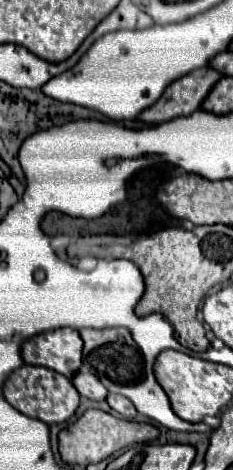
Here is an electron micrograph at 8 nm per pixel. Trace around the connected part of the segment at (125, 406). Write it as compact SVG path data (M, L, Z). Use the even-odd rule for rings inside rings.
M110 393L106 401L108 401L108 405L110 405L116 413L120 413L120 415L126 417L126 419L134 419L134 417L138 415L138 411L134 409L134 405L132 405L126 397L122 397L122 395L114 395L114 393Z

